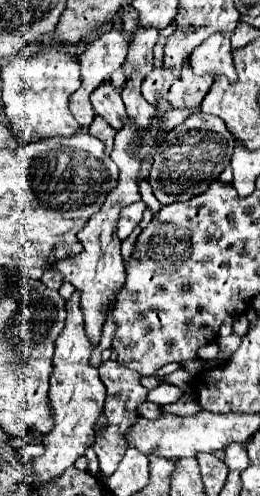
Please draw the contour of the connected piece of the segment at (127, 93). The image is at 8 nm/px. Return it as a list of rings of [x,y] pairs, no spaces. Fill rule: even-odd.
[[[132,74],[132,78],[124,84],[122,100],[126,104],[126,114],[132,116],[140,124],[140,128],[148,128],[150,120],[154,118],[154,108],[140,94],[140,84],[142,84],[142,78],[138,74]]]

